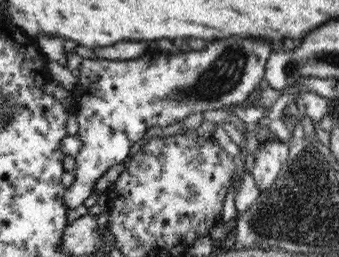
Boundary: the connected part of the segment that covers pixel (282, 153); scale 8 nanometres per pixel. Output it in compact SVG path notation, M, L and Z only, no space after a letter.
M276 138L274 141L259 144L252 176L260 192L269 190L269 186L275 182L279 170L288 158L288 148L289 145L279 142Z

